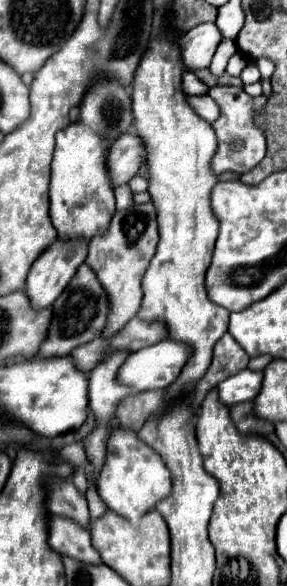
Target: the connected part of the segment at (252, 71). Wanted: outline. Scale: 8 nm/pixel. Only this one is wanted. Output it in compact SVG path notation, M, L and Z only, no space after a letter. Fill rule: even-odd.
M249 62L249 64L243 68L243 72L241 72L241 76L239 76L239 78L243 80L243 84L251 84L251 82L259 82L261 74L259 74L257 66L255 66L253 62Z

